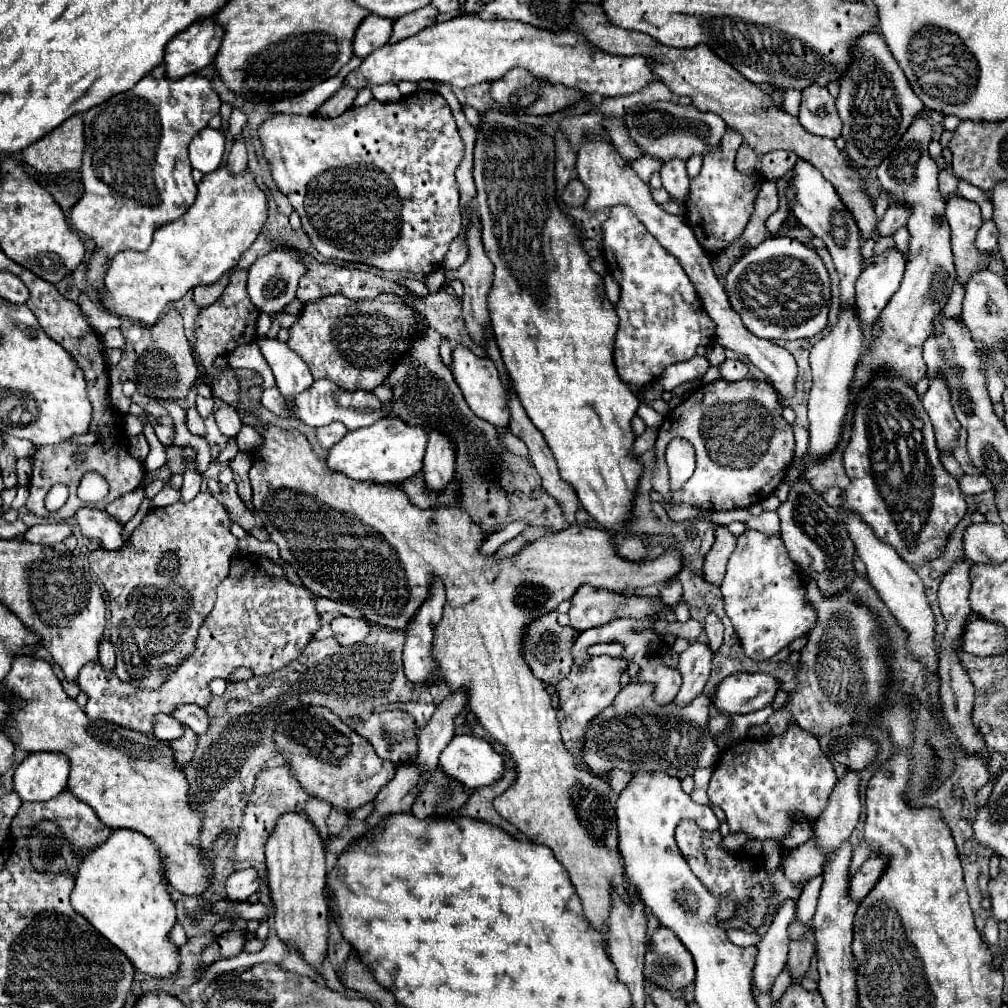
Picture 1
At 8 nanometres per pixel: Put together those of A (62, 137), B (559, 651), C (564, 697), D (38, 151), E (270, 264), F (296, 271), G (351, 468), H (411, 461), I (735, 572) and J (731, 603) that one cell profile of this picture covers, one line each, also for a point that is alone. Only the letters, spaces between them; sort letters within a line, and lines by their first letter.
A D
B
C
E F
G H
I J

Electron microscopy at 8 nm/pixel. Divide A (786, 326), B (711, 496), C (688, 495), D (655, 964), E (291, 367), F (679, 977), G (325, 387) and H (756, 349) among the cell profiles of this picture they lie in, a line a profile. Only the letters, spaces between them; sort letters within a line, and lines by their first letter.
A
B C
D F
E
G
H

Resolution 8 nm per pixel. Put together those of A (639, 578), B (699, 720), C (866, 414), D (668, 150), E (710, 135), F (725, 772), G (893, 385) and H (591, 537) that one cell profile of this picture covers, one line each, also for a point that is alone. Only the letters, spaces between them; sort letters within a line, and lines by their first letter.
A H
B
C G
D E
F

